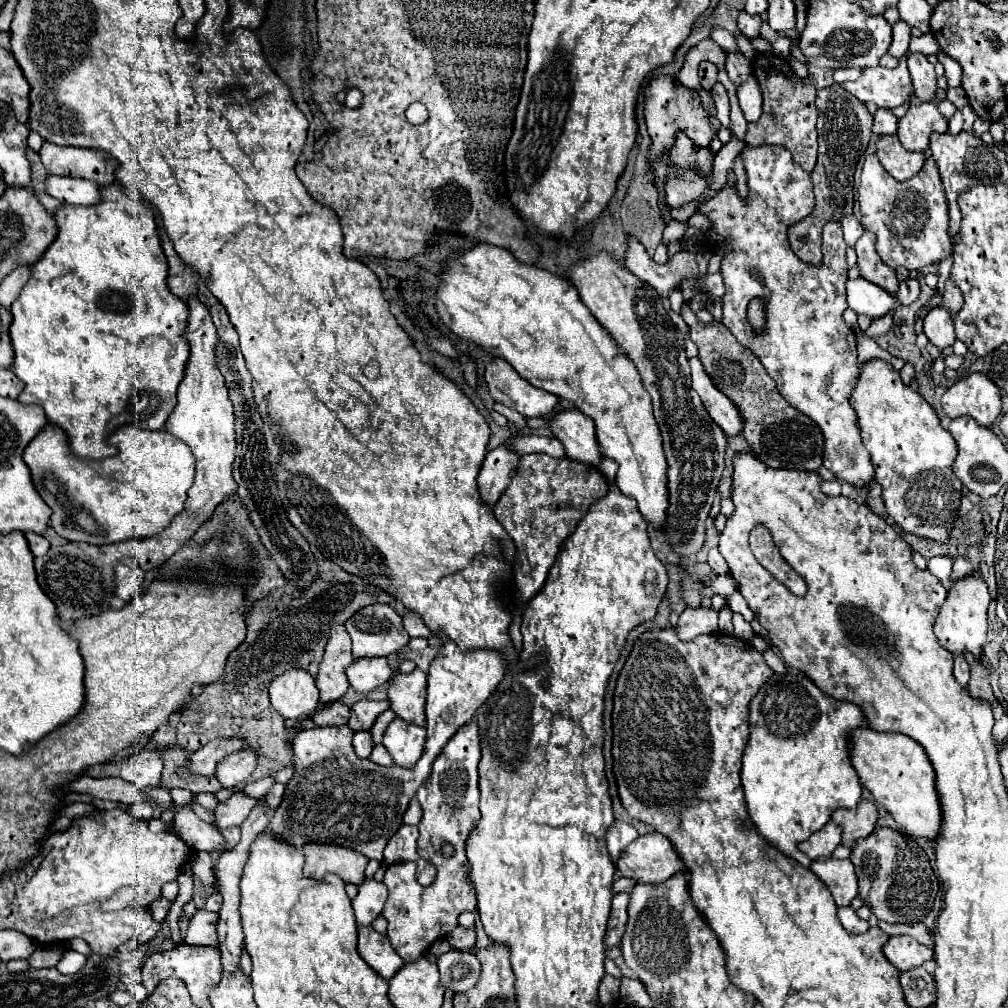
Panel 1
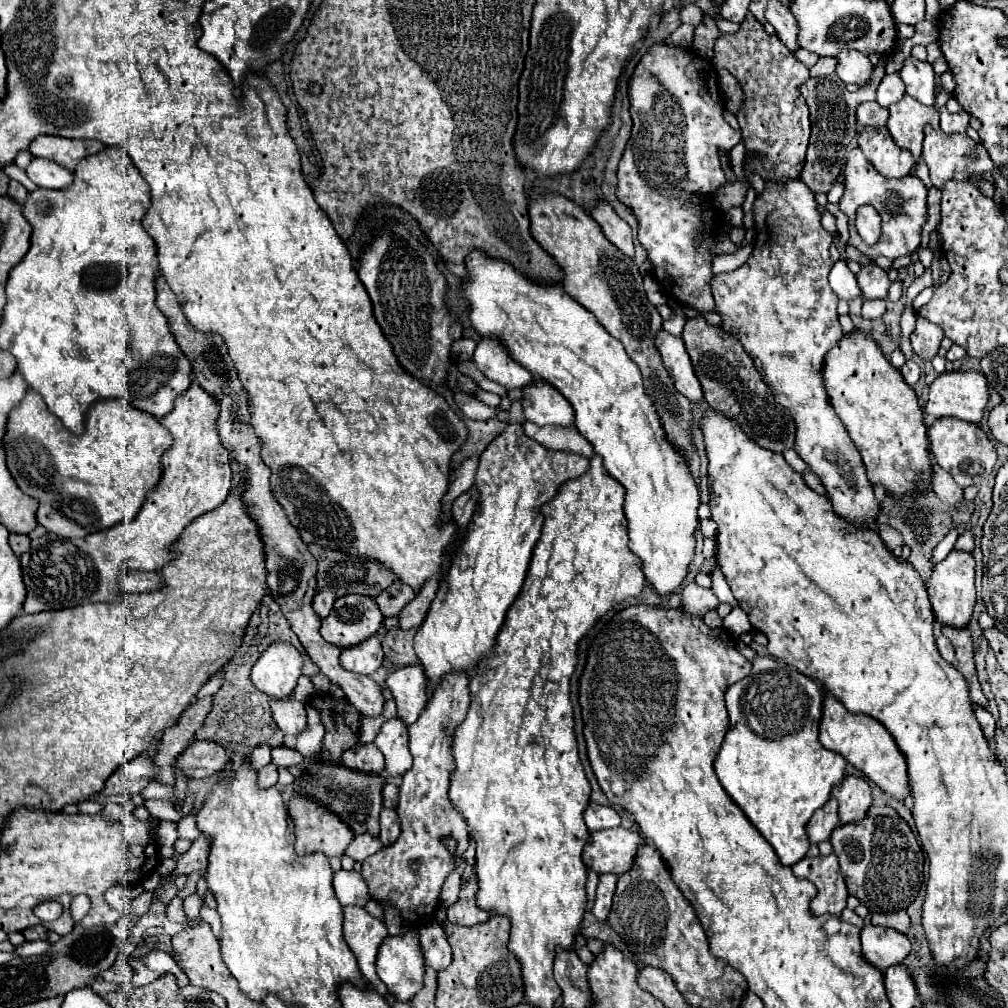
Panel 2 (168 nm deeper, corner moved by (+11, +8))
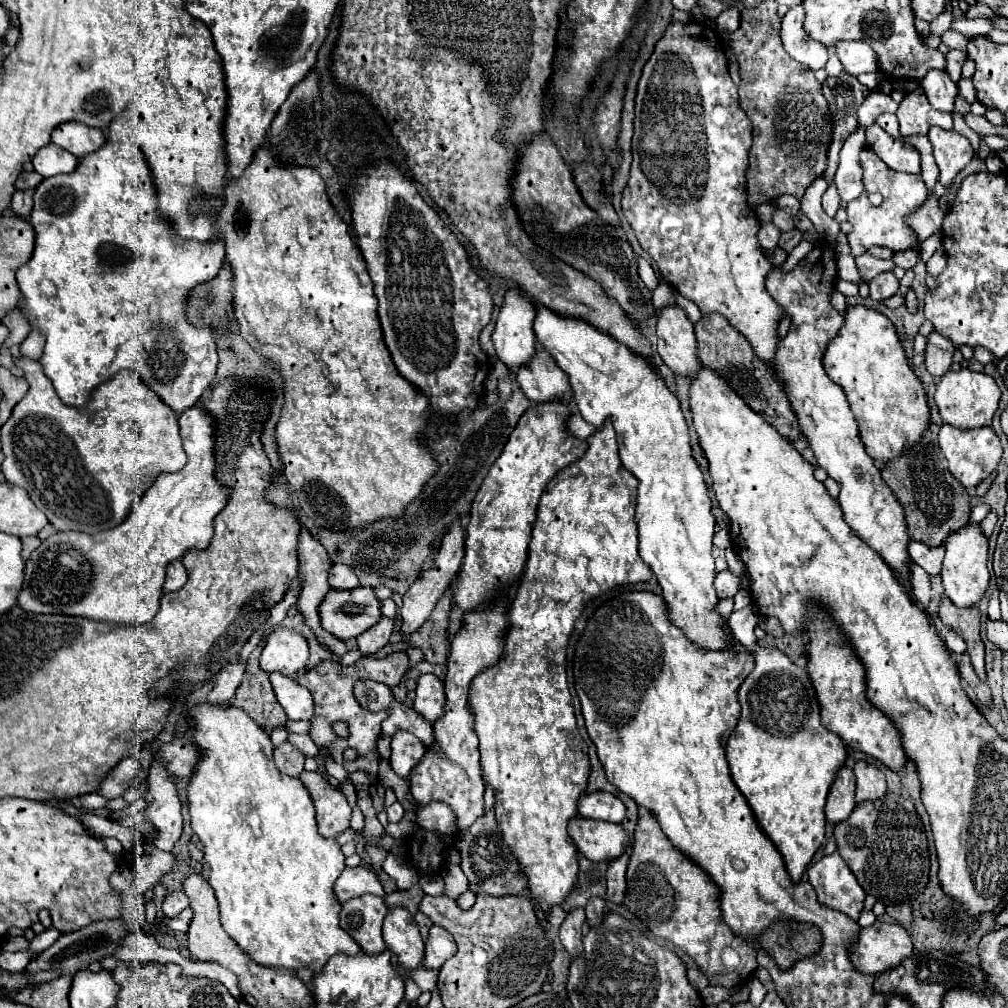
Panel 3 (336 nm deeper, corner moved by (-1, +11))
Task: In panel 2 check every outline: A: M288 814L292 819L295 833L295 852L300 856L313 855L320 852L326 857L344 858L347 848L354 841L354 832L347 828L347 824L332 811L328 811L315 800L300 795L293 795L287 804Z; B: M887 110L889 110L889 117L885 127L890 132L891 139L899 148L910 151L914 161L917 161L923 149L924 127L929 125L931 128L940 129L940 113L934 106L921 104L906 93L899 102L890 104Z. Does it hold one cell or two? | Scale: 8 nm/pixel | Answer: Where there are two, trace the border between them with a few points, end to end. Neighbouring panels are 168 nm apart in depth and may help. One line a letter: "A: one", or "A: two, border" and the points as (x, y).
A: one
B: one

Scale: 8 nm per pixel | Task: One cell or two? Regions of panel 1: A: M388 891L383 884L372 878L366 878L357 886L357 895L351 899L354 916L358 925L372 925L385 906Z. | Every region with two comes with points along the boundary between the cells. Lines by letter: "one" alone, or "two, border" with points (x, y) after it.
A: one

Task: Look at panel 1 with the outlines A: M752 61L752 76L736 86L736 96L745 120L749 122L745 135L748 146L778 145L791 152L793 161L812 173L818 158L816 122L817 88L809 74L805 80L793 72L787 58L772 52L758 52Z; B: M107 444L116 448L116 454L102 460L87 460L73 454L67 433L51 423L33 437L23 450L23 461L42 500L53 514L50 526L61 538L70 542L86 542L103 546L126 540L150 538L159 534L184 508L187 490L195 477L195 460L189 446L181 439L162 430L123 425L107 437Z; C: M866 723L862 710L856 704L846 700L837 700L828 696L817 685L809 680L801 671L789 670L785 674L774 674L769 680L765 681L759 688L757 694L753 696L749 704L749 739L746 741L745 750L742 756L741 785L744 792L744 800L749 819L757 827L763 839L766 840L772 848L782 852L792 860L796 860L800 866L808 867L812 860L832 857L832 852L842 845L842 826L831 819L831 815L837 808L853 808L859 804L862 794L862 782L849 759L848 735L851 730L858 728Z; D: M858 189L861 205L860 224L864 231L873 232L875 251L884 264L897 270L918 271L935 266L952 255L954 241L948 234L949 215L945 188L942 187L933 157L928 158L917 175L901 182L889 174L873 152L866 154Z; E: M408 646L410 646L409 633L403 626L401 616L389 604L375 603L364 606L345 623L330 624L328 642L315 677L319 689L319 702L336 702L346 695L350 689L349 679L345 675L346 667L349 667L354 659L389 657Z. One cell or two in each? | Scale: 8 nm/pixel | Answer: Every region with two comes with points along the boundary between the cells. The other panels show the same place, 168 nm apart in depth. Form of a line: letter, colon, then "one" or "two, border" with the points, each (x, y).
A: two, border (753, 75), (761, 92), (762, 102), (760, 115), (756, 120), (749, 123)
B: one
C: two, border (831, 819), (797, 845), (811, 860)
D: one
E: two, border (344, 623), (343, 625), (351, 641), (351, 655), (354, 658)

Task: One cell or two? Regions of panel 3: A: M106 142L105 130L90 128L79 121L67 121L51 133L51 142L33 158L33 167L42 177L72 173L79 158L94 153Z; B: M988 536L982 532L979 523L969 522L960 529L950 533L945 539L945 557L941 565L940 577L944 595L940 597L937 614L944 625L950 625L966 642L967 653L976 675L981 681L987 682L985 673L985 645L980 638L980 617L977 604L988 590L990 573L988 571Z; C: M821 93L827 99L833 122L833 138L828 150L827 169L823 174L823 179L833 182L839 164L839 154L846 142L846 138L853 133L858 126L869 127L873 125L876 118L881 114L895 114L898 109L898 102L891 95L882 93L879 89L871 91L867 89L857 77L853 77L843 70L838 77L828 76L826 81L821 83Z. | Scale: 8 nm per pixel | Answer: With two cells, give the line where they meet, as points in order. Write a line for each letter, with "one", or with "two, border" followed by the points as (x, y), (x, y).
A: two, border (50, 142), (58, 144), (66, 151), (79, 157)
B: two, border (945, 593), (947, 598), (959, 607), (974, 606)
C: two, border (872, 91), (857, 109), (856, 114), (860, 124)

